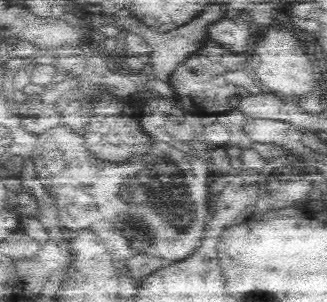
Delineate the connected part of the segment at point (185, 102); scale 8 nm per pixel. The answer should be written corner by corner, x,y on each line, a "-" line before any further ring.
208,39
202,50
183,60
179,64
179,68
176,68
169,76
167,81
169,93
188,115
198,117
200,121
212,119
229,110
234,110
237,108
240,98
248,96
248,92
252,92
252,86
250,88
234,86
232,82
226,80
226,76
228,76
228,72
234,72
234,70
250,72
248,59
249,53
230,53
212,39

